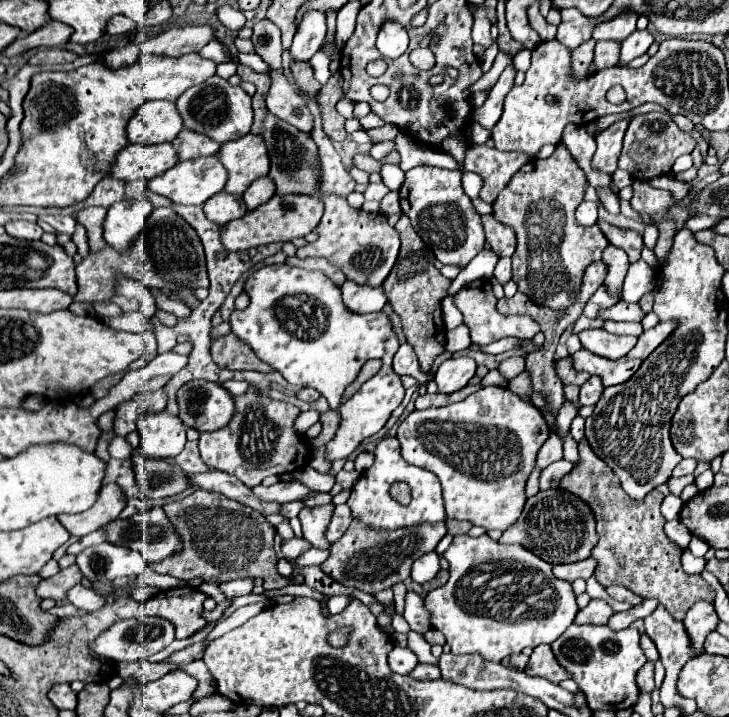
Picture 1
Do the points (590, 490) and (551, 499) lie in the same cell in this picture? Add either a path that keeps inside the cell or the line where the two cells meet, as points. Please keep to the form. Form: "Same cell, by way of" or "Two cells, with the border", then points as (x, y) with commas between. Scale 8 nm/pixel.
Two cells, with the border (560, 487), (560, 489), (565, 489), (567, 492), (582, 497), (593, 509), (596, 516), (596, 531), (599, 539), (597, 545), (592, 549), (591, 557)

